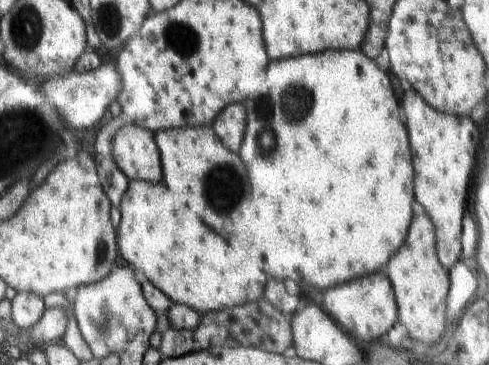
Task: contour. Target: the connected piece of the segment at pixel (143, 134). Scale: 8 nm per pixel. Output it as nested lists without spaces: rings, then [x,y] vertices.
[[[125,123],[112,140],[116,166],[129,180],[162,182],[162,163],[151,130]]]

